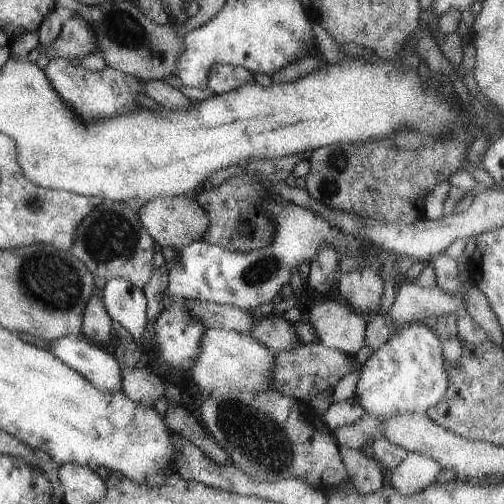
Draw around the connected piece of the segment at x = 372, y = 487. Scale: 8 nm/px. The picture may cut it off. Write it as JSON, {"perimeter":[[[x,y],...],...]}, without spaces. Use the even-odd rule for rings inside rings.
{"perimeter":[[[342,446],[339,454],[344,462],[352,487],[360,494],[376,492],[384,486],[384,467],[374,456],[362,454],[362,450],[353,450]]]}

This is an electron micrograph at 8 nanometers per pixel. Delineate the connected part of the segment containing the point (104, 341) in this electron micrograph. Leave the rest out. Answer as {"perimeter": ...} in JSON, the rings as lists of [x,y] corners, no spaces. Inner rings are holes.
{"perimeter":[[[94,277],[94,292],[92,292],[92,296],[84,306],[81,330],[85,337],[104,347],[111,343],[114,335],[113,321],[106,313],[102,297],[96,292],[97,290],[102,290],[106,284],[105,279]]]}

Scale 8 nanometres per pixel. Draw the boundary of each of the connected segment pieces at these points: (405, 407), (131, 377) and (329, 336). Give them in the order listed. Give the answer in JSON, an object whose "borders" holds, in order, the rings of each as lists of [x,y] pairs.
{"borders":[[[[425,322],[398,324],[391,335],[359,370],[360,378],[353,400],[370,416],[391,417],[401,412],[425,413],[446,396],[450,384],[442,342]]],[[[119,352],[117,359],[122,370],[121,390],[134,402],[142,402],[153,406],[154,402],[164,396],[166,388],[162,386],[162,380],[147,368],[129,368]]],[[[324,300],[310,310],[310,324],[327,348],[355,356],[365,346],[366,320],[348,304]]]]}

